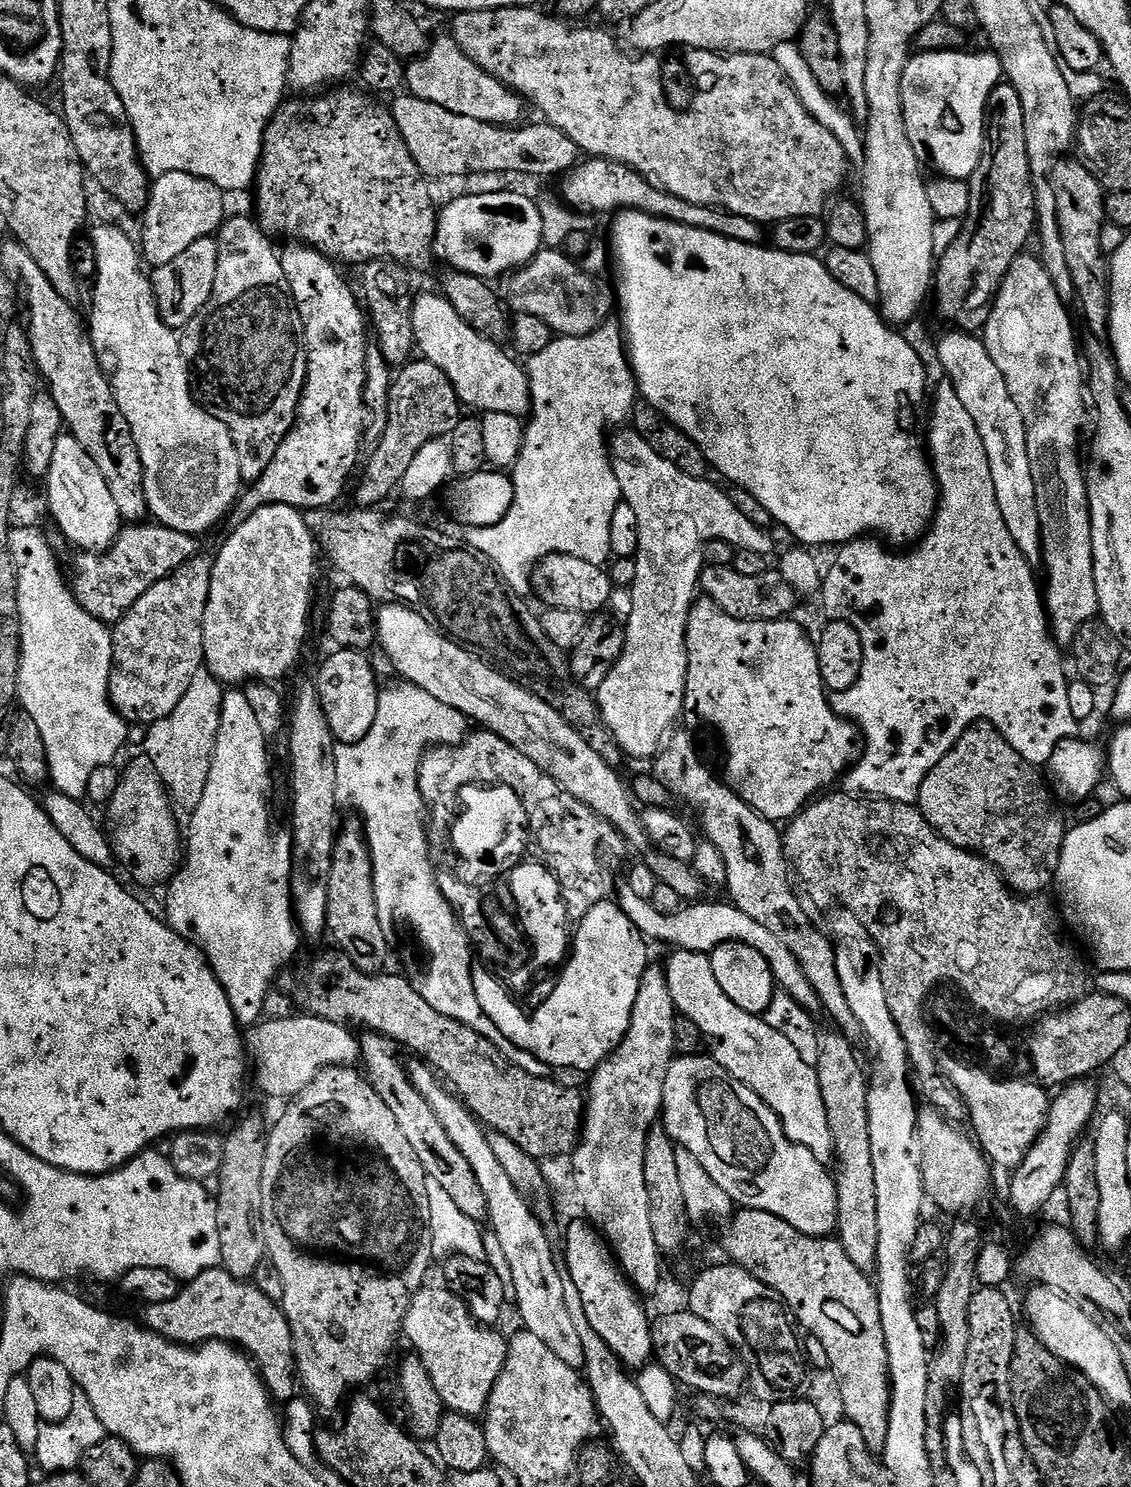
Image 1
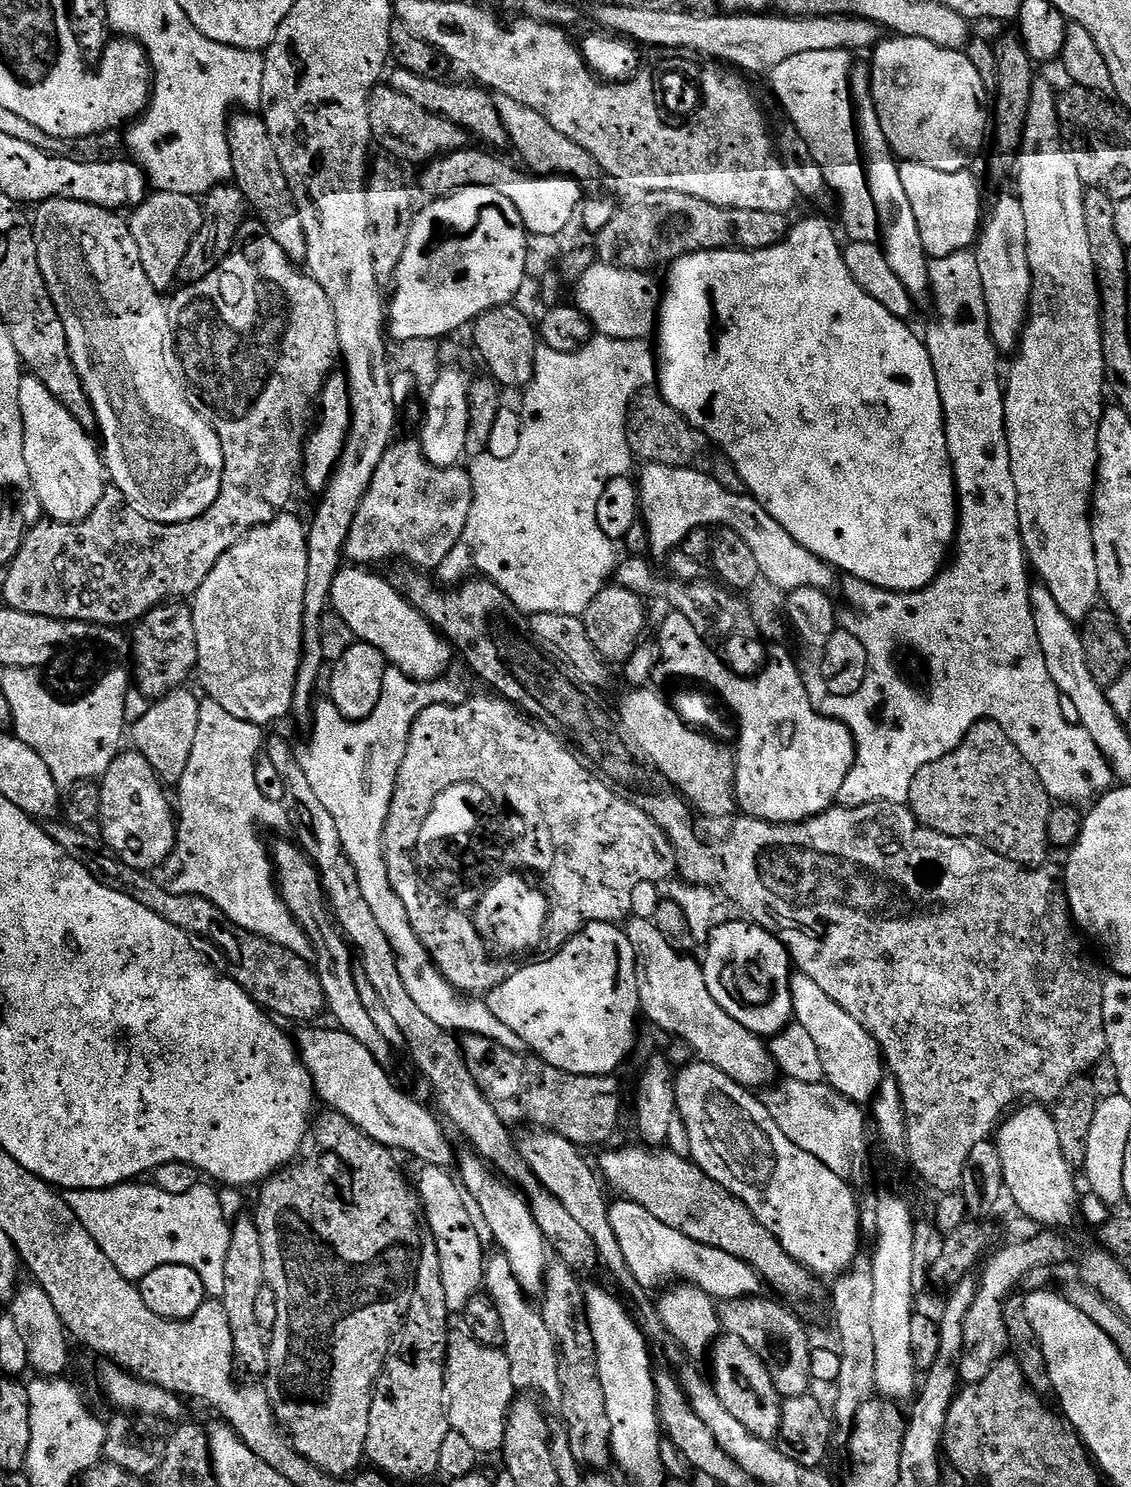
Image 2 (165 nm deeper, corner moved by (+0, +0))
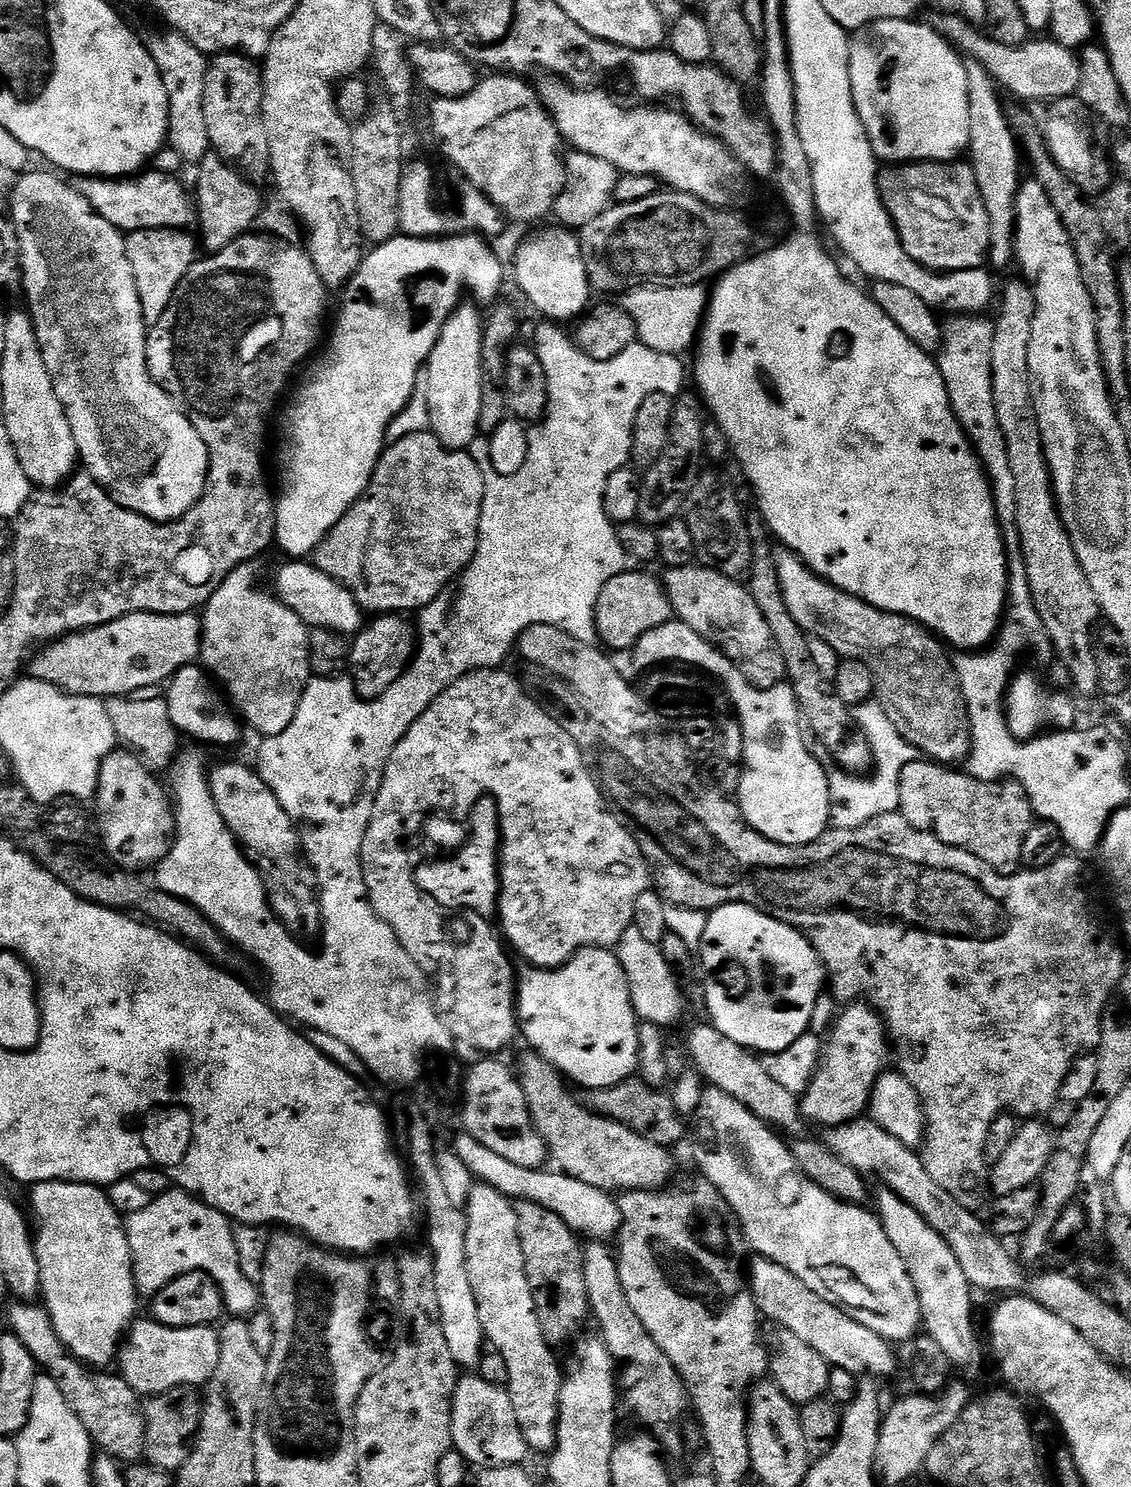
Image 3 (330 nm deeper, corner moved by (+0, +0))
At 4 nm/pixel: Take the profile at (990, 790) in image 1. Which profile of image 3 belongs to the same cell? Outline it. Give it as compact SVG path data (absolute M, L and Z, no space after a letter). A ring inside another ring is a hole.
M917 758L900 775L898 811L910 826L930 832L942 842L974 854L974 858L982 858L986 866L1004 876L1021 871L1023 843L1034 823L1034 813L1026 790L1011 778L979 780L967 771Z

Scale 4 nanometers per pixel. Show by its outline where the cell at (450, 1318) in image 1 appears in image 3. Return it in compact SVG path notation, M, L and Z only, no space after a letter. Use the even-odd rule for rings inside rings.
M464 1374L457 1379L456 1393L452 1396L452 1448L463 1454L472 1466L480 1464L497 1468L525 1463L530 1449L514 1419L514 1406L508 1397L507 1387L492 1385L479 1374Z

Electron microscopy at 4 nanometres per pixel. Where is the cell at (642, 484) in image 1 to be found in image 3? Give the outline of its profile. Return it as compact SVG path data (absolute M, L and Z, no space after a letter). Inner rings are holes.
M780 550L776 552L778 582L782 586L782 598L786 598L786 610L790 610L794 622L802 626L809 637L817 636L822 642L830 642L839 656L846 660L866 662L870 674L874 674L874 696L886 710L894 730L915 746L917 753L923 754L933 762L945 766L956 766L967 761L972 751L972 723L968 710L964 706L964 695L956 677L956 665L953 657L947 656L945 645L922 624L899 616L893 612L884 612L859 600L857 596L838 590L828 580L823 580L817 572L809 570L808 565L795 552Z

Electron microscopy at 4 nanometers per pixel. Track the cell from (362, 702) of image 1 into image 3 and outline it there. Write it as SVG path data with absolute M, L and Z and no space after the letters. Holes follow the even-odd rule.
M380 614L373 620L376 620L373 624L371 621L355 633L350 644L350 679L361 700L376 700L382 694L386 694L386 690L390 690L390 686L398 682L400 675L412 663L418 643L417 629L413 625L411 628L404 621L407 619L403 615Z

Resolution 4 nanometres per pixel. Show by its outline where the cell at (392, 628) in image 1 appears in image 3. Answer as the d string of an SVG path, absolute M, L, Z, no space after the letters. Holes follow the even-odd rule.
M284 563L288 564L282 565L276 572L274 595L277 600L290 606L290 610L294 610L294 614L298 614L298 618L302 618L302 622L307 624L309 629L328 628L332 632L355 634L365 627L365 613L354 594L350 594L350 590L343 588L334 578L322 574L322 570L318 570L315 563Z

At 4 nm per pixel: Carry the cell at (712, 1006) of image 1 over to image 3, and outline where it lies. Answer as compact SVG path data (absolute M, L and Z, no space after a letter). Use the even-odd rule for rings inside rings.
M630 926L626 934L622 934L618 955L622 970L628 979L632 1008L637 1017L646 1024L669 1026L668 1024L678 1023L684 1016L684 996L676 985L678 983L676 973L672 971L666 958L660 953L659 947L646 942L646 938L638 934L636 927Z

